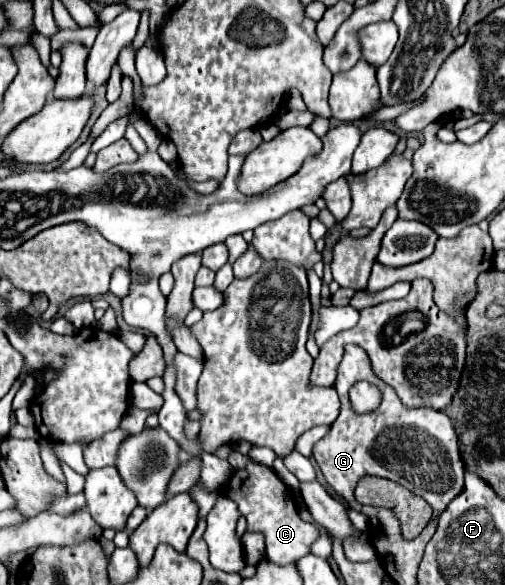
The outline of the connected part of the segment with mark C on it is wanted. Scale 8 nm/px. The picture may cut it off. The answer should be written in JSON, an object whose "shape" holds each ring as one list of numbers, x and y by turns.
{"shape":[[253,459,247,461,245,469,233,471,233,475,229,477,227,485,223,489,207,489,203,487,203,483,199,481,195,487,191,487,189,495,193,497,193,501,199,505,199,517,205,519,205,515,215,507,215,503,219,501,219,497,227,497,233,499,241,511,241,515,247,519,247,531,257,531,263,533,265,537,265,557,273,563,279,565,287,565,287,563,295,563,299,561,303,555,309,553,311,543,317,539,317,527,303,521,299,517,299,511,291,499,291,495,287,493,287,489,283,489,283,483,277,483,275,471,263,463,257,463]]}

